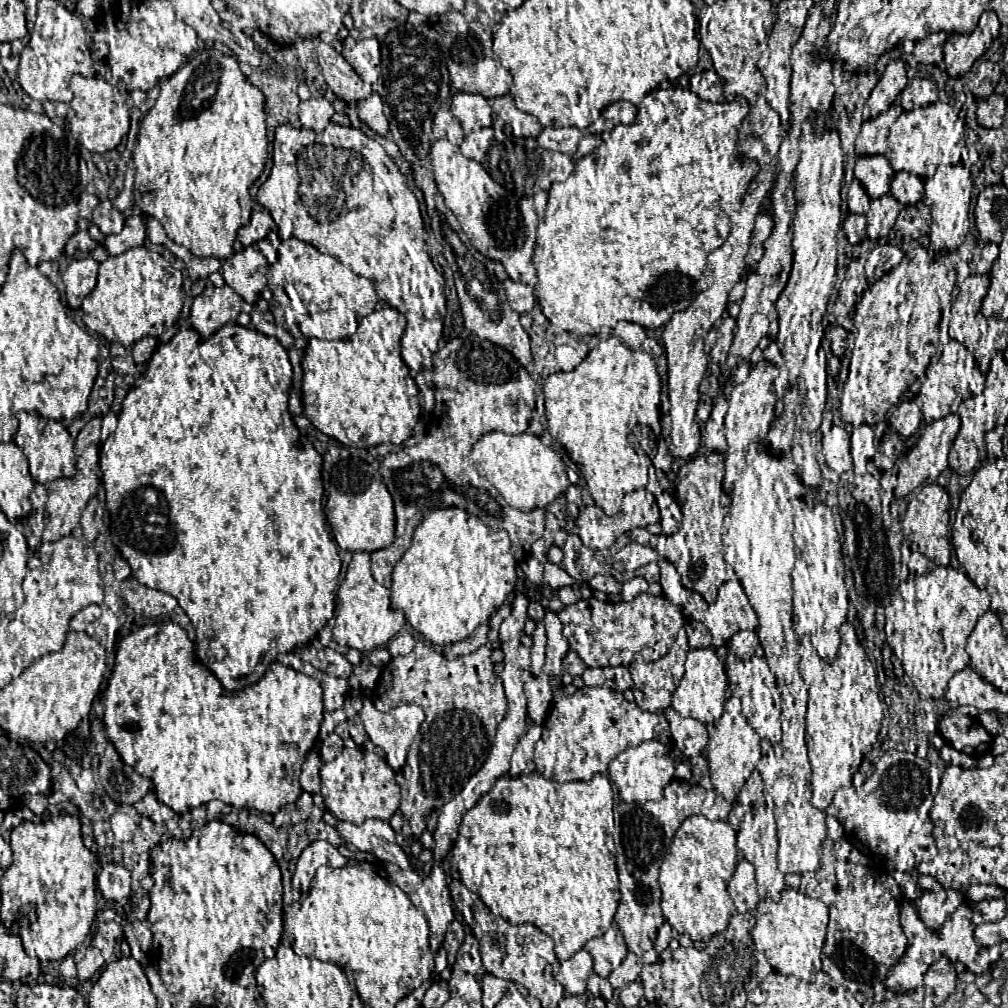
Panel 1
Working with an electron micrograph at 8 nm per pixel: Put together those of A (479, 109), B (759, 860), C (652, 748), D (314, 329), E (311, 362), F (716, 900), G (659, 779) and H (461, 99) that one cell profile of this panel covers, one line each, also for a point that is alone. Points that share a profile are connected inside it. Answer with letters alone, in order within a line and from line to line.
A H
B
C G
D
E
F

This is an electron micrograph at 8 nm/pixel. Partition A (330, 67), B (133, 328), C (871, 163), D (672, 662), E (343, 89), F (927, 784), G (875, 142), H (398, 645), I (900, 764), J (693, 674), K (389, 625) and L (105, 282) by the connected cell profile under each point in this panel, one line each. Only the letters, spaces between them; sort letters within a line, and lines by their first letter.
A E
B L
C
D
F I
G
H
J
K

